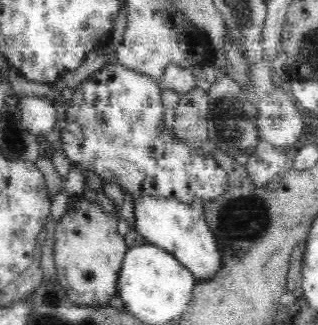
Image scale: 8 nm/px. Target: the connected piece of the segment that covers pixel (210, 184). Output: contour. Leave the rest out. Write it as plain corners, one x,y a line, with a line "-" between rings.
117,60
93,73
74,89
71,108
67,110
65,132
59,134
63,140
63,150
77,167
95,173
103,181
117,180
125,192
133,196
173,197
187,205
200,202
201,205
219,200
228,190
228,172
214,158
195,154
189,143
175,142
171,134
163,130
163,105
159,94
162,92
158,80
137,72

